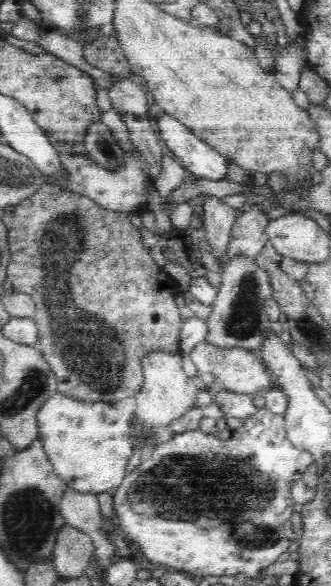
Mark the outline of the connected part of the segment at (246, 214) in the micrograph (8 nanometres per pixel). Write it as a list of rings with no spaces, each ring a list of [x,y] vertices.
[[[256,205],[249,210],[245,207],[240,209],[223,261],[229,262],[234,254],[248,254],[254,258],[262,253],[262,248],[268,243],[265,231],[270,221],[265,213],[263,208],[257,208]]]

